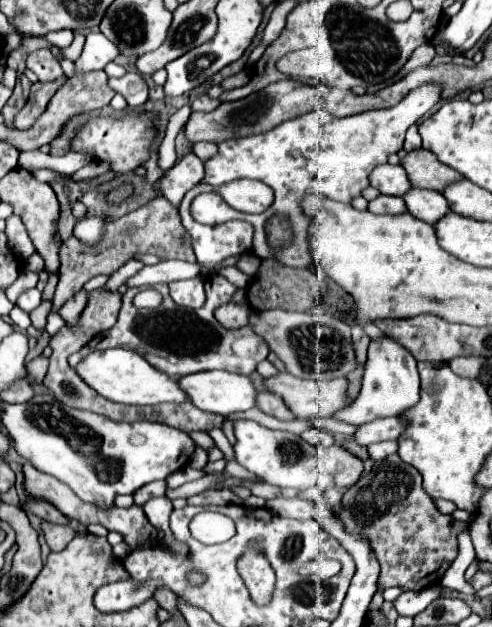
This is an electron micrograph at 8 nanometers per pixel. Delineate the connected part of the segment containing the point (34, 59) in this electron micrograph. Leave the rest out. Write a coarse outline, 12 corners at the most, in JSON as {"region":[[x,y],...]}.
{"region":[[38,49],[26,59],[42,83],[64,75],[48,49]]}

